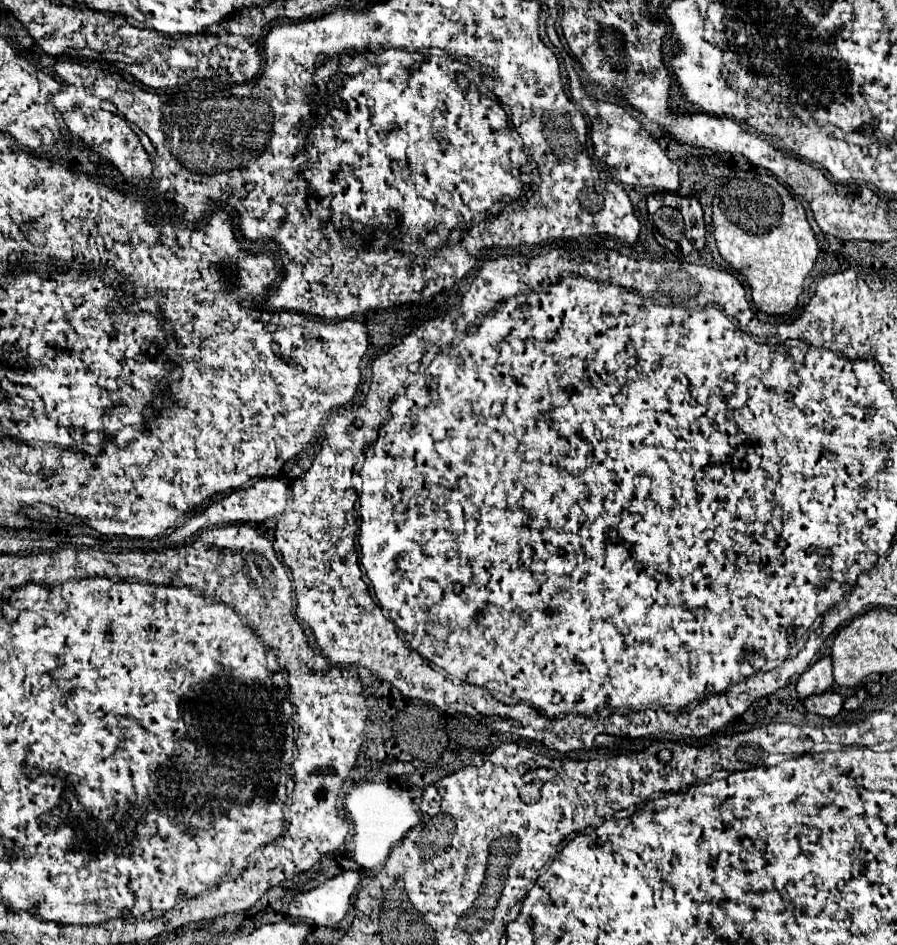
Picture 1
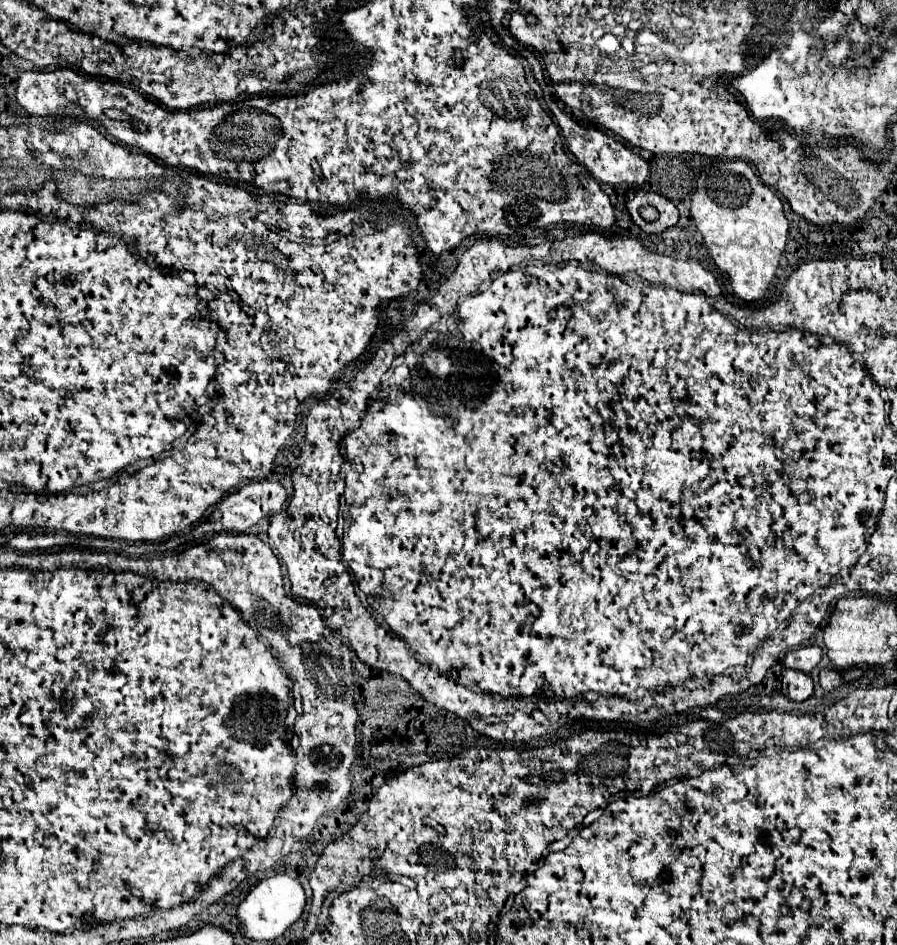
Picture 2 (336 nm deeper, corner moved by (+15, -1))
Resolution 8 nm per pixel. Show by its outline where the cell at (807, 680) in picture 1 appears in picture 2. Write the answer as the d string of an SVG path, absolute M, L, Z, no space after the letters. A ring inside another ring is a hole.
M818 645L802 647L802 649L796 649L796 651L790 651L784 657L784 667L796 669L796 671L802 671L802 673L810 673L820 663L820 657L822 657L822 649Z

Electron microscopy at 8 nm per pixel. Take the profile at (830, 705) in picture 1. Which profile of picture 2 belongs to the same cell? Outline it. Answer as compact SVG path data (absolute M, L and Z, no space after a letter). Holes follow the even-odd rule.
M784 669L782 671L782 693L796 703L806 701L814 691L814 683L810 675L804 675L802 671Z

